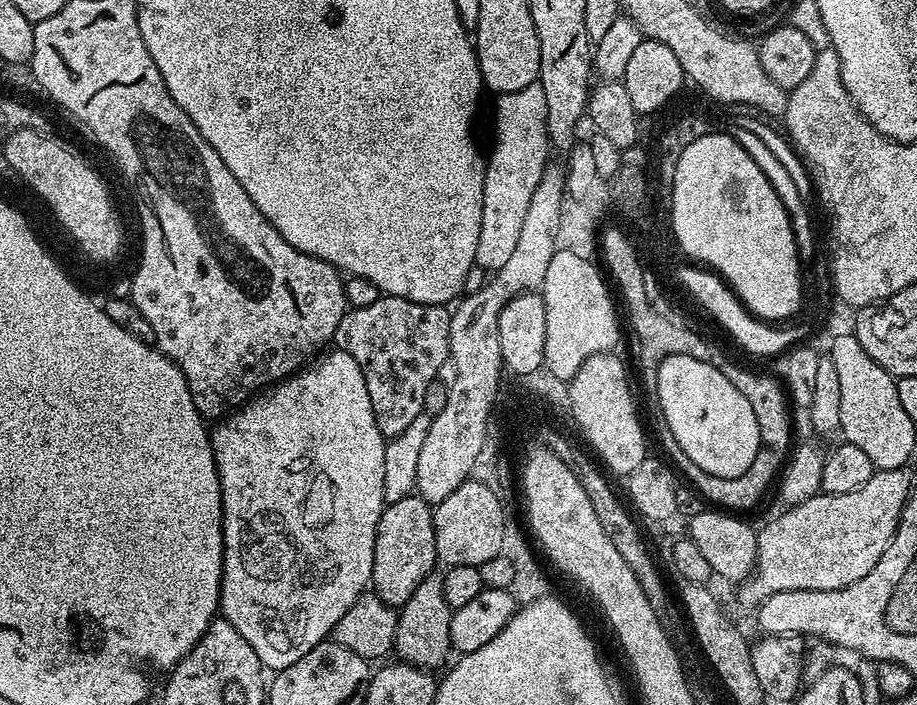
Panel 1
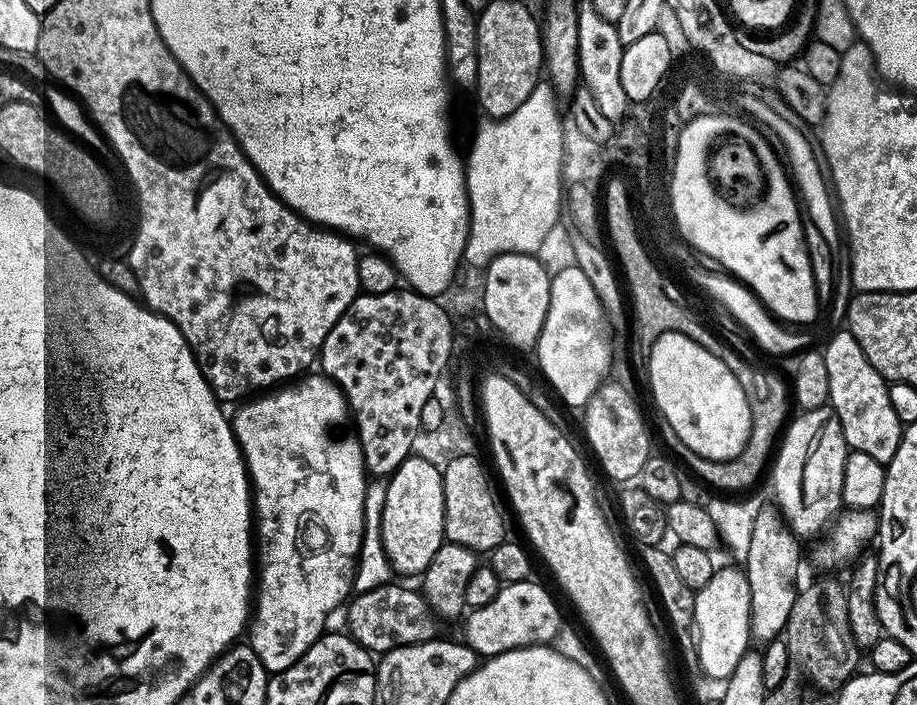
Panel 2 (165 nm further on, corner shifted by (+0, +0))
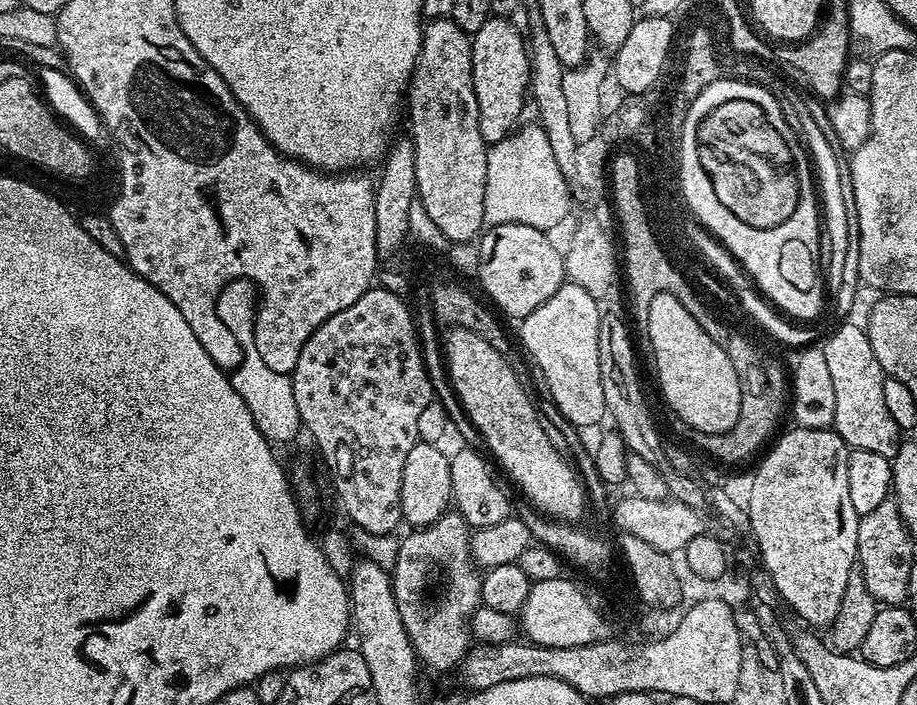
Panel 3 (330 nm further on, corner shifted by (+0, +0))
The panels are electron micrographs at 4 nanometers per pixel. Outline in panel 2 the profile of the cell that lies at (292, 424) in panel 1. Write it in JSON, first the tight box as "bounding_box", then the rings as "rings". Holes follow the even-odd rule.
{"bounding_box":[231,374,370,674],"rings":[[[312,374],[301,375],[295,382],[285,383],[275,390],[265,391],[263,394],[252,398],[257,398],[257,400],[249,399],[247,402],[241,403],[237,407],[241,408],[237,410],[236,416],[234,412],[231,417],[236,441],[240,447],[240,452],[244,455],[244,465],[248,467],[248,479],[252,482],[254,560],[258,565],[258,583],[254,588],[254,611],[251,613],[250,623],[246,629],[246,640],[254,650],[254,654],[258,654],[264,669],[270,674],[294,666],[294,662],[302,654],[306,654],[306,650],[310,650],[310,646],[314,646],[316,639],[325,635],[324,619],[340,603],[343,605],[352,592],[352,579],[356,576],[356,557],[360,555],[360,543],[364,533],[364,492],[368,488],[370,480],[366,475],[360,441],[356,439],[355,431],[350,430],[348,399],[344,397],[341,388],[334,381],[329,380],[327,376],[323,374],[308,375]]]}

